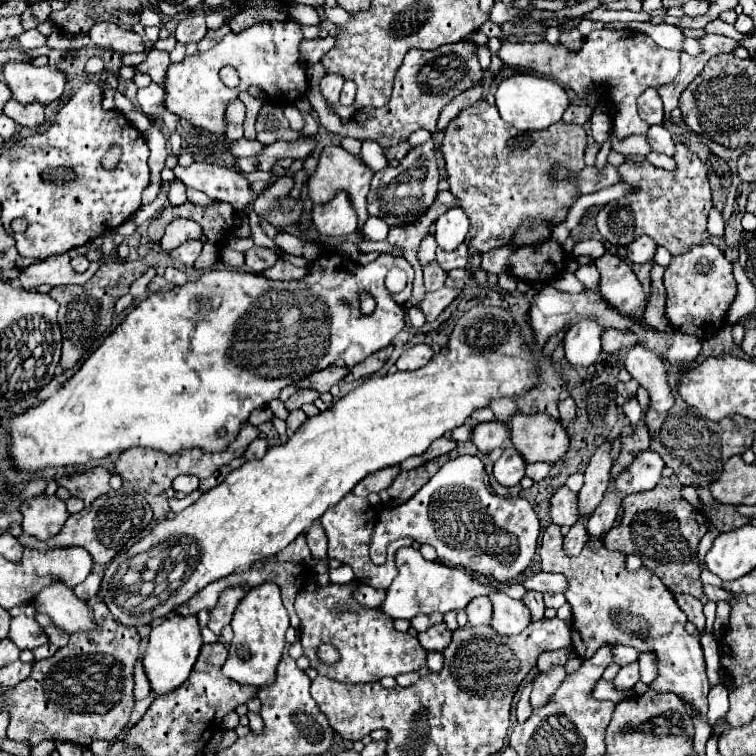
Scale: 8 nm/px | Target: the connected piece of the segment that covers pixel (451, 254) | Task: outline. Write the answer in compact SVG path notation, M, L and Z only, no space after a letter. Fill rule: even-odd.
M461 243L455 251L443 251L441 247L437 247L437 263L445 269L459 269L459 267L467 267L469 263L469 253L467 253L467 245Z

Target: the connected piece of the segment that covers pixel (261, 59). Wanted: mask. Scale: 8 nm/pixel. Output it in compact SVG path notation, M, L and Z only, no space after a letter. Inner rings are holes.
M287 19L275 23L261 23L245 29L243 33L229 33L207 53L195 53L187 57L183 63L169 65L165 89L167 101L165 107L171 113L181 115L183 119L191 121L195 127L213 133L225 133L225 107L231 99L235 99L241 91L247 91L249 85L257 85L267 93L267 99L285 107L307 91L307 73L299 61L299 43L303 41L301 27ZM231 65L239 75L237 87L225 87L219 79L219 71Z

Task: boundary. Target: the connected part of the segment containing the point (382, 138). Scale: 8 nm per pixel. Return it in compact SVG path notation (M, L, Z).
M457 41L451 45L437 47L433 51L417 51L411 49L401 67L395 73L395 87L391 101L379 109L359 109L345 125L343 137L355 137L359 141L371 139L377 141L383 149L389 149L401 141L405 141L415 129L427 129L435 133L437 117L441 109L459 93L473 87L481 81L483 69L477 61L477 45L467 41Z

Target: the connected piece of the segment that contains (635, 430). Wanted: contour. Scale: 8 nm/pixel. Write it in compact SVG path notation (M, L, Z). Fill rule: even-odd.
M647 409L643 411L637 425L629 423L621 429L621 453L619 453L619 461L615 461L615 465L611 469L611 479L623 471L625 463L633 461L633 455L649 449L649 431L647 431L647 423L645 423L645 413L647 413Z

